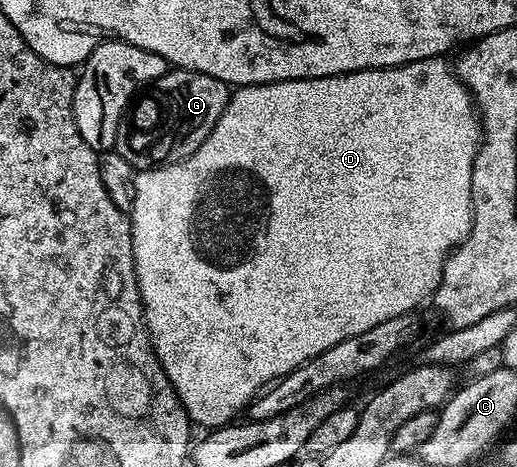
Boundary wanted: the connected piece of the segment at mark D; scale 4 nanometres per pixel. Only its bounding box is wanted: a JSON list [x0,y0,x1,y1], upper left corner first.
[128,58,482,429]

